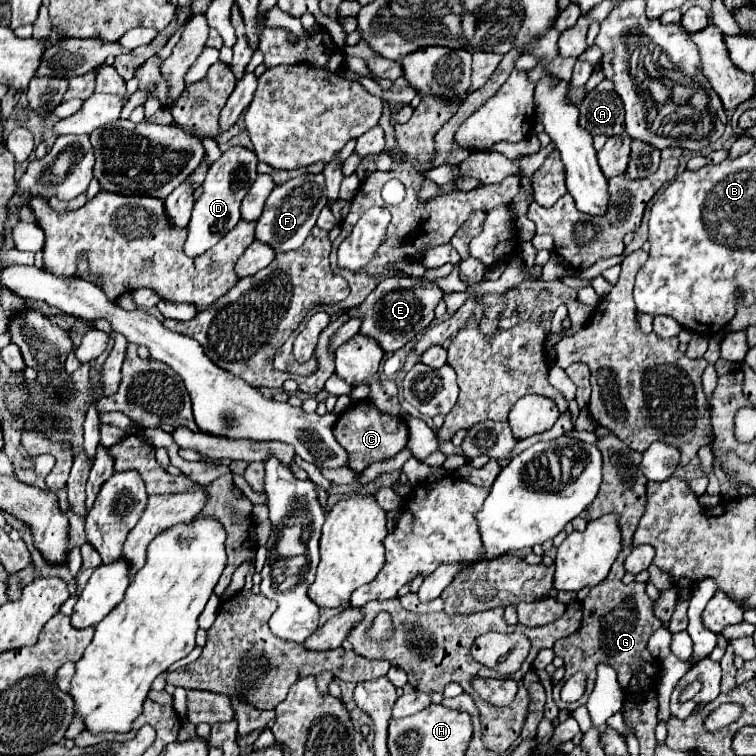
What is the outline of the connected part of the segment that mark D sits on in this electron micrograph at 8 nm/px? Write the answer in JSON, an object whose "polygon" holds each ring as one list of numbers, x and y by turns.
{"polygon":[[233,147,227,153,223,153,221,159,209,167,207,177,203,181,203,191,195,199,195,205,191,211,191,221,187,225,187,241,183,245,183,251,189,257,203,255,227,231,231,231,241,221,239,205,241,205,243,197,247,195,247,191,251,189,253,181,257,179,257,171,255,171,257,163,259,163,259,159,253,151,247,151,245,147]]}

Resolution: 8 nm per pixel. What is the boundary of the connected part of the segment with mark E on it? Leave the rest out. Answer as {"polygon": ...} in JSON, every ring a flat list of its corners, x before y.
{"polygon":[[389,277,379,283,363,305,349,309,349,317,359,317,363,321,361,333,379,341,385,353,393,353,409,343,417,333,429,327,433,321,433,309,443,299,443,291,427,279,409,279,409,277]]}

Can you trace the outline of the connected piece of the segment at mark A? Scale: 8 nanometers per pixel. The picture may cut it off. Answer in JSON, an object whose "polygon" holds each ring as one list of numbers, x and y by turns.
{"polygon":[[611,81,599,83,579,105,579,125,591,135,621,135,625,131,625,111,613,91]]}

